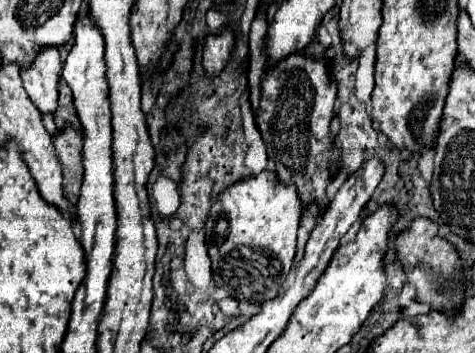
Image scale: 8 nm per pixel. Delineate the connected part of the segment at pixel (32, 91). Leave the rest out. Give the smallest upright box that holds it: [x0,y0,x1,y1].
[21,48,61,114]

